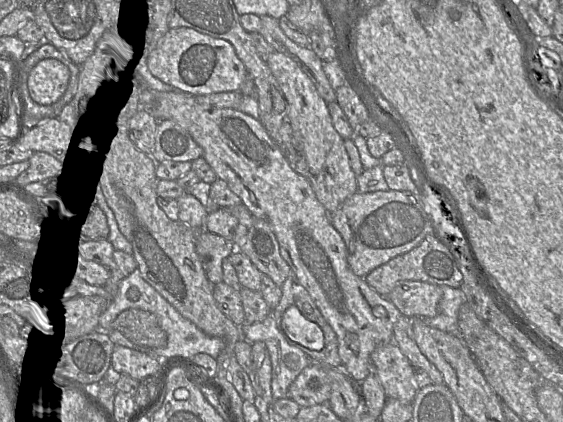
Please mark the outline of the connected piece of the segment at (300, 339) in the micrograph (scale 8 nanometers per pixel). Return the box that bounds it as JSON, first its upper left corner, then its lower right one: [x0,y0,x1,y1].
[280,305,324,350]

